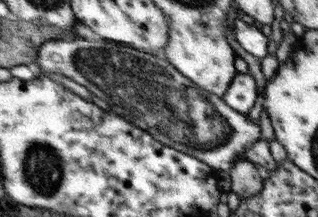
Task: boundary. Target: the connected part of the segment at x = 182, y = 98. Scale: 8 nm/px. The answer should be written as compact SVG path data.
M78 37L66 39L51 39L45 42L37 55L37 62L33 62L35 70L43 72L61 73L67 78L84 86L88 92L106 102L108 106L123 120L136 125L156 138L161 144L184 152L189 156L197 157L202 163L215 170L227 171L233 167L237 159L245 159L246 150L257 139L261 139L259 124L249 120L247 114L239 113L229 108L222 97L208 92L188 77L183 76L169 64L165 58L141 52L127 45L113 42L92 42Z

